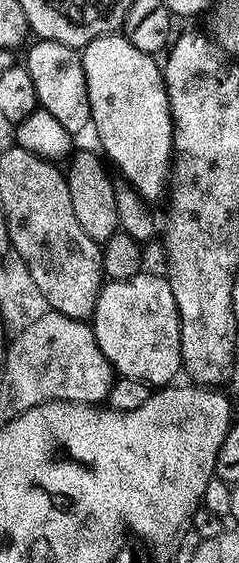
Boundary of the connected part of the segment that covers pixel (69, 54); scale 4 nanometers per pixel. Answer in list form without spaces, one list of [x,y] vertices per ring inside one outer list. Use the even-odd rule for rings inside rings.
[[[46,38],[34,43],[33,47],[28,47],[29,55],[23,59],[23,65],[31,72],[31,80],[35,83],[38,107],[55,116],[67,128],[67,132],[74,136],[80,135],[80,130],[88,131],[91,126],[91,104],[80,53],[74,47]]]

